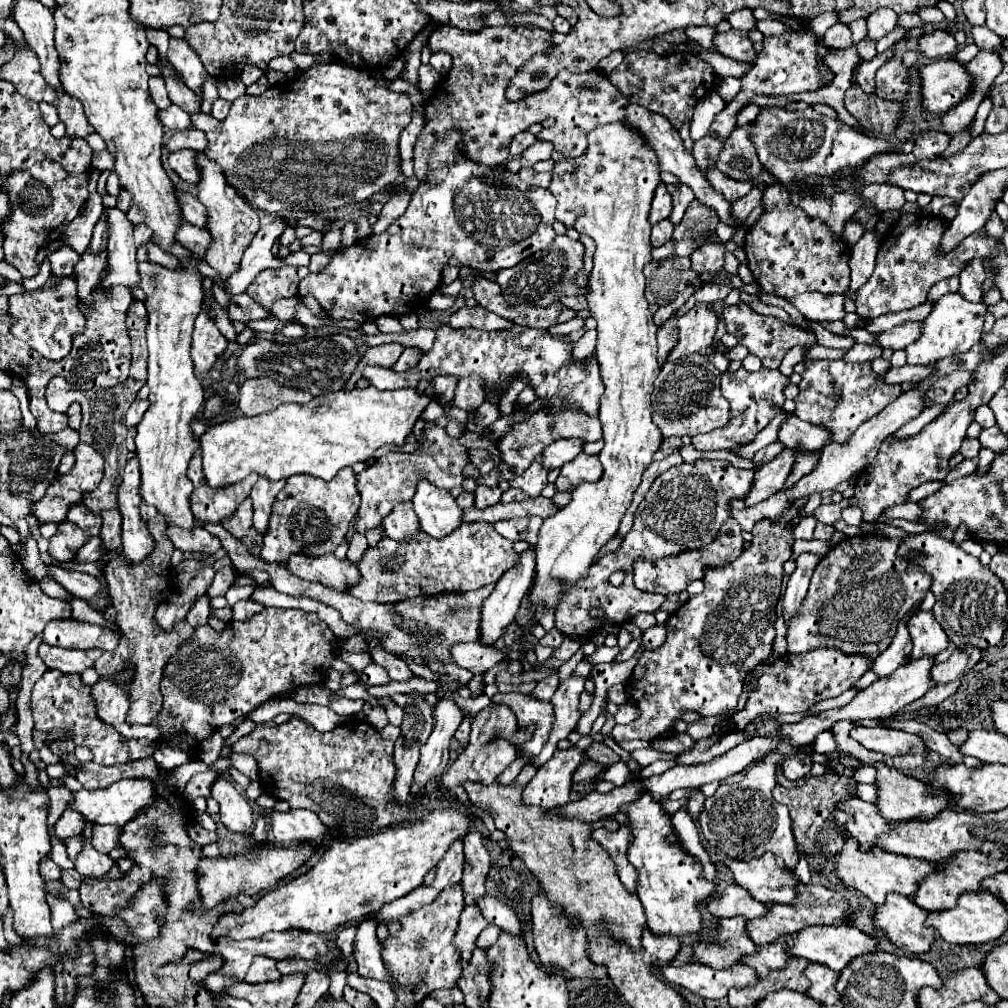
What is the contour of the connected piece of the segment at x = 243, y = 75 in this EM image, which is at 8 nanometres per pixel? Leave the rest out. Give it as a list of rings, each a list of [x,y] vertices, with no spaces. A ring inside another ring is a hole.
[[[246,64],[244,70],[240,72],[240,80],[242,80],[246,86],[250,86],[250,84],[254,84],[262,74],[264,74],[264,72],[262,72],[260,68],[254,68],[252,64]]]

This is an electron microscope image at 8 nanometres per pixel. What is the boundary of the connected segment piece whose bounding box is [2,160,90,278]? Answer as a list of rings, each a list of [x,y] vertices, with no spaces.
[[[42,160],[28,170],[14,172],[6,180],[6,188],[10,190],[10,206],[12,218],[4,224],[4,260],[10,262],[24,278],[32,278],[38,274],[36,254],[46,244],[54,242],[58,236],[50,236],[54,230],[62,230],[68,222],[72,222],[82,206],[86,204],[88,192],[88,174],[66,174],[62,166],[50,160]]]

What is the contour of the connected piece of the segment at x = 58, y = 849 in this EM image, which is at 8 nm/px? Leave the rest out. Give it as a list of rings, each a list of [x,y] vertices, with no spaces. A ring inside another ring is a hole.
[[[57,837],[51,838],[51,859],[62,869],[74,868],[74,863],[69,859],[66,847]]]

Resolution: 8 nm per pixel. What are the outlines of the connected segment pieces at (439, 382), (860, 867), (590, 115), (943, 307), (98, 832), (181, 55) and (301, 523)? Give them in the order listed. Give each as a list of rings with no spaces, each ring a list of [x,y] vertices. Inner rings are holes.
[[[438,376],[438,378],[432,380],[434,392],[440,394],[440,404],[442,404],[442,406],[444,406],[448,400],[454,398],[456,384],[458,384],[458,378],[454,378],[454,376]]]
[[[846,840],[842,850],[836,854],[834,860],[834,872],[836,876],[850,888],[860,890],[864,896],[868,896],[876,906],[880,906],[886,900],[886,894],[900,892],[900,894],[914,894],[918,890],[918,882],[926,878],[934,870],[932,864],[922,862],[920,858],[906,858],[900,854],[888,854],[878,848],[860,852],[858,844],[854,840]]]
[[[440,26],[428,38],[428,46],[432,52],[448,52],[454,60],[452,70],[442,80],[432,98],[430,106],[426,106],[426,126],[422,128],[416,146],[414,146],[414,174],[422,182],[426,178],[428,166],[426,160],[430,156],[432,144],[446,134],[446,130],[456,128],[464,134],[464,154],[478,164],[484,166],[502,166],[510,156],[510,142],[518,132],[524,132],[528,126],[536,122],[544,122],[546,118],[554,118],[556,124],[551,128],[543,128],[536,136],[538,140],[551,142],[554,150],[566,156],[576,158],[586,150],[586,134],[596,126],[610,122],[624,122],[642,132],[642,136],[656,150],[660,160],[660,170],[672,172],[682,184],[694,190],[694,196],[704,206],[712,208],[720,222],[738,228],[738,236],[732,240],[742,246],[746,234],[746,222],[734,222],[730,218],[730,202],[722,198],[698,170],[692,152],[688,152],[682,144],[682,138],[676,128],[670,126],[666,118],[654,114],[650,110],[642,110],[642,106],[634,106],[622,98],[622,94],[610,84],[606,76],[600,76],[596,70],[584,74],[560,72],[558,78],[552,80],[550,90],[526,96],[520,102],[506,100],[506,88],[510,78],[514,78],[518,66],[532,58],[536,52],[546,52],[550,44],[550,32],[534,26],[504,26],[504,28],[484,28],[482,32],[464,32],[452,26]],[[572,80],[572,84],[564,82]],[[536,96],[536,98],[534,98]]]
[[[958,292],[942,296],[934,304],[932,314],[924,320],[924,330],[922,330],[922,336],[918,338],[918,342],[914,342],[914,344],[910,344],[906,348],[908,364],[930,366],[930,364],[936,364],[938,360],[954,356],[958,352],[968,352],[974,344],[980,342],[984,312],[986,312],[986,304],[984,302],[978,302],[978,304],[968,302]]]
[[[94,824],[92,826],[92,846],[94,846],[94,850],[108,854],[110,850],[118,848],[120,846],[118,834],[120,834],[118,826],[98,826],[98,824]]]
[[[170,38],[170,48],[168,48],[168,62],[174,66],[174,70],[182,76],[182,82],[194,90],[194,94],[202,96],[202,87],[208,80],[208,74],[194,50],[178,38]]]
[[[342,468],[330,482],[304,474],[288,478],[286,488],[278,494],[272,506],[270,526],[264,534],[260,556],[266,562],[284,564],[290,554],[320,556],[334,552],[342,544],[348,524],[358,512],[358,506],[360,494],[356,490],[356,476],[352,468]]]

